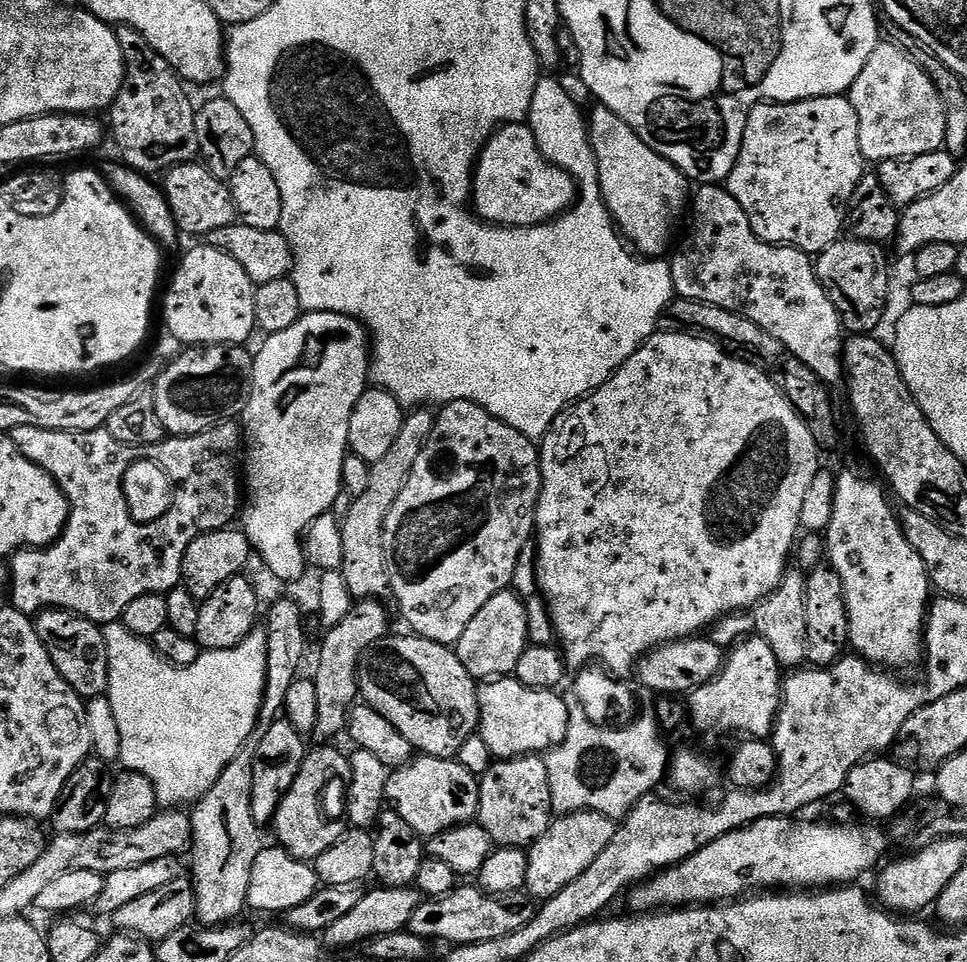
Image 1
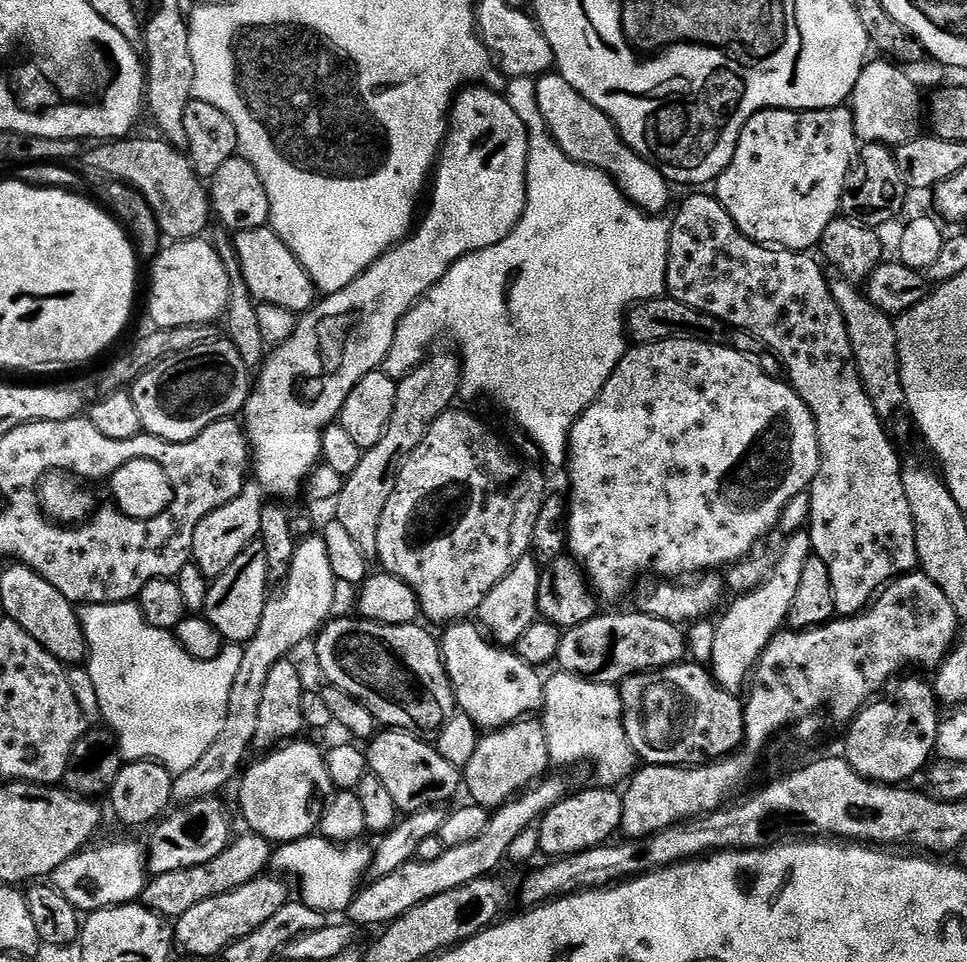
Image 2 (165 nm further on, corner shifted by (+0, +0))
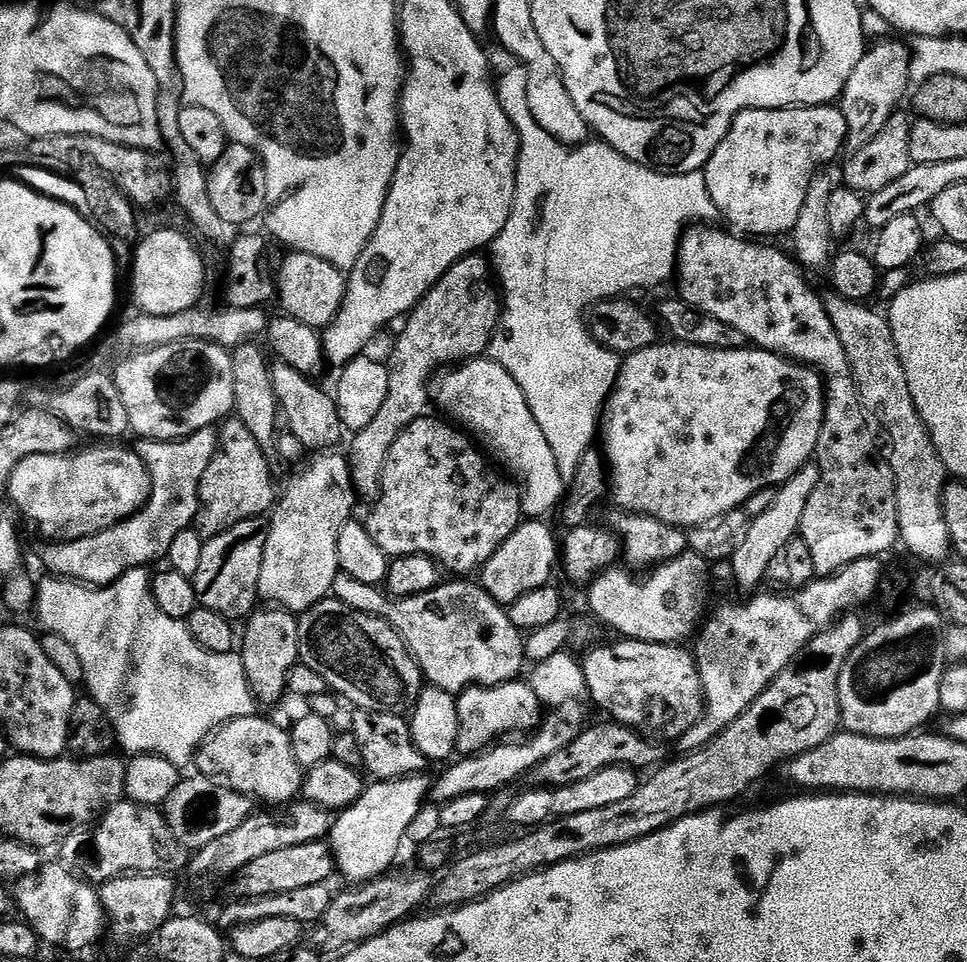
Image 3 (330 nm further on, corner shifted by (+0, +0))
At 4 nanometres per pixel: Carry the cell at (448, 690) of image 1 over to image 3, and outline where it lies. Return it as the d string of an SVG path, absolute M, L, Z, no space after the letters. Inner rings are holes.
M335 598L303 613L300 658L314 674L322 674L335 695L366 712L411 713L426 686L415 656L388 621L356 612Z

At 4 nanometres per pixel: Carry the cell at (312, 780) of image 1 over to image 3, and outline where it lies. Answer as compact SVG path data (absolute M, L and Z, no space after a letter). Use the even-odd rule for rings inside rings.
M256 715L239 716L237 720L217 728L196 749L195 771L218 781L224 788L252 797L253 801L288 806L301 795L305 773L294 758L289 729Z

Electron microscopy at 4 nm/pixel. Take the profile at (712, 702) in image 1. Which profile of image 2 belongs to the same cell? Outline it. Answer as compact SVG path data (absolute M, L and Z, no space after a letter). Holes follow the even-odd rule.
M804 530L791 533L775 570L752 592L737 595L733 599L733 604L729 603L723 609L724 617L715 621L716 633L710 671L713 678L728 692L739 693L749 683L752 670L760 660L761 653L772 641L772 637L785 627L788 607L794 601L794 594L797 593L802 581L804 563L812 555L811 535Z

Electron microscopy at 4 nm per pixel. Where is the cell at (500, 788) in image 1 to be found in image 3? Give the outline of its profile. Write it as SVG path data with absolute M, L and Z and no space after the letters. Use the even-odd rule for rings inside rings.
M517 678L493 688L468 688L456 696L458 706L458 742L456 751L467 758L477 752L487 752L497 742L503 741L511 732L528 734L542 723L542 705L527 679Z

